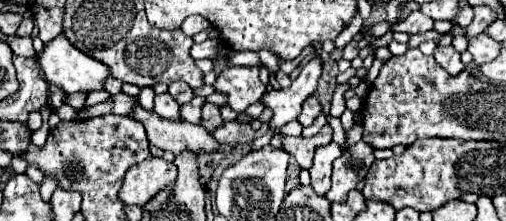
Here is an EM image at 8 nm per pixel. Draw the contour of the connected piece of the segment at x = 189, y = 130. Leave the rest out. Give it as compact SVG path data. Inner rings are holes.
M141 106L133 110L133 118L145 126L147 138L153 146L167 150L173 156L181 152L193 152L193 154L219 152L219 144L203 126L195 126L189 122L169 122L153 112L143 110Z

